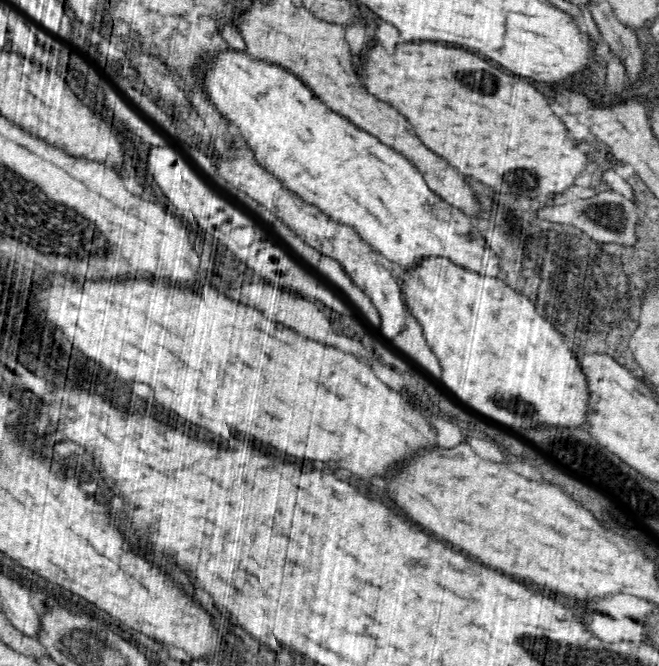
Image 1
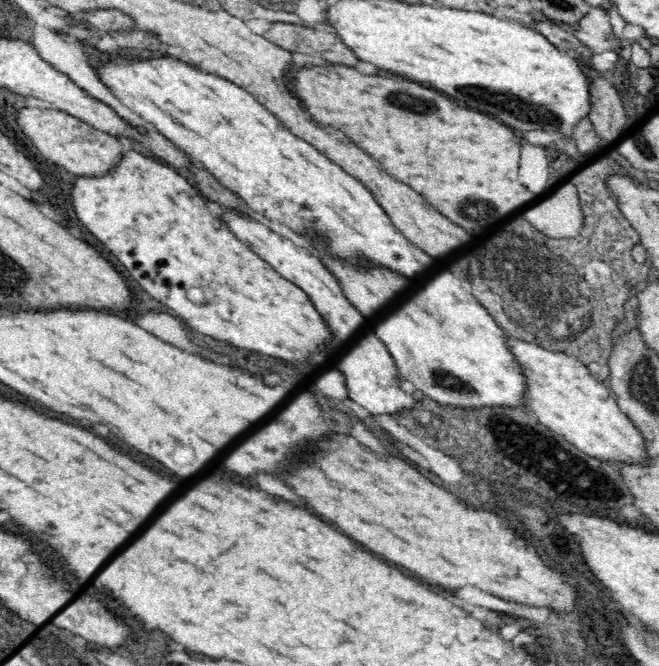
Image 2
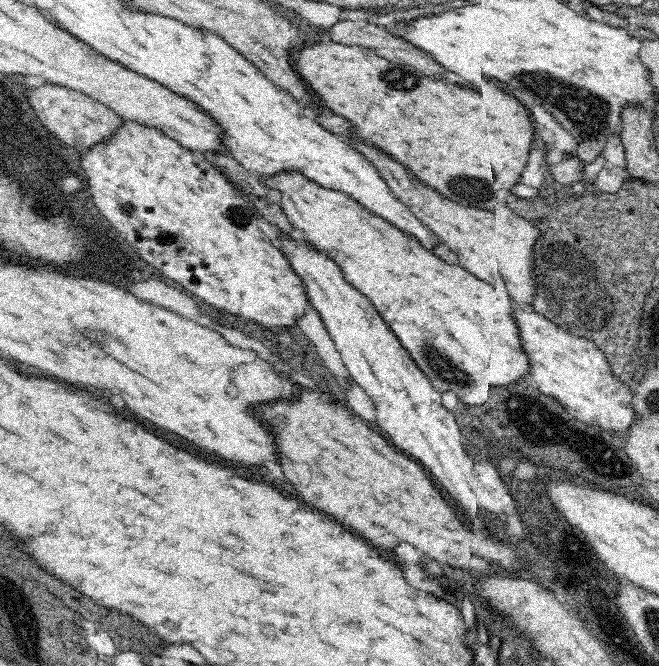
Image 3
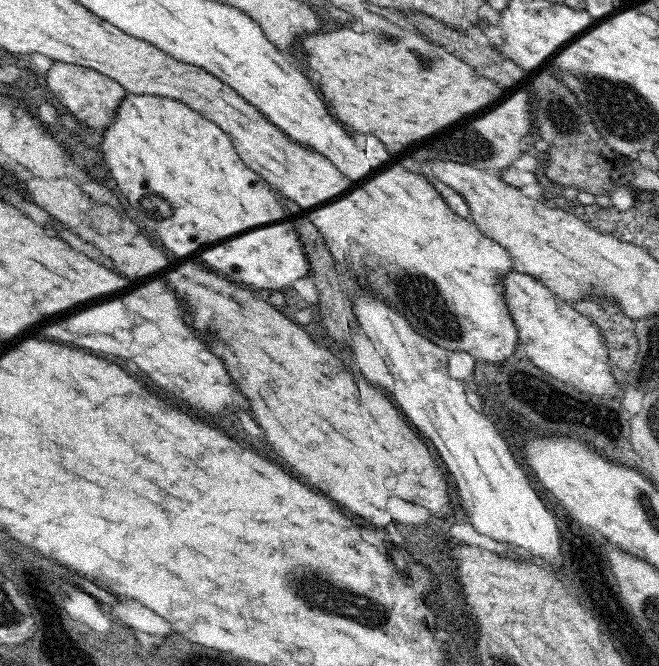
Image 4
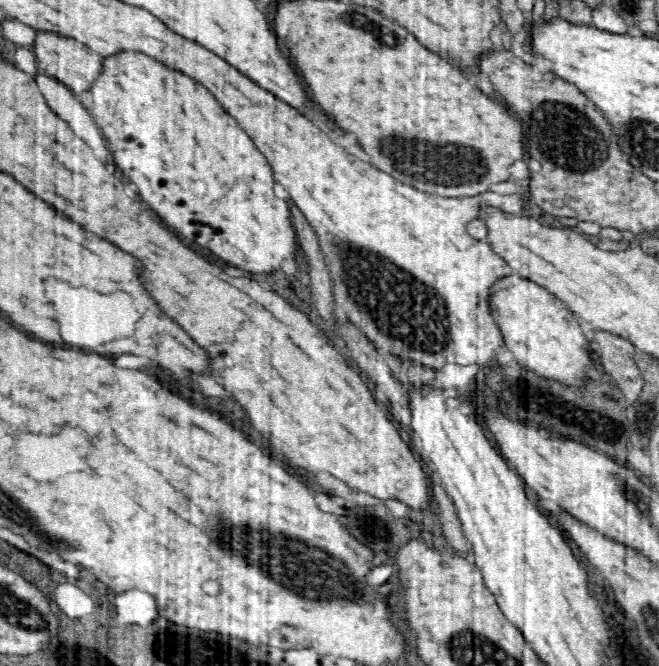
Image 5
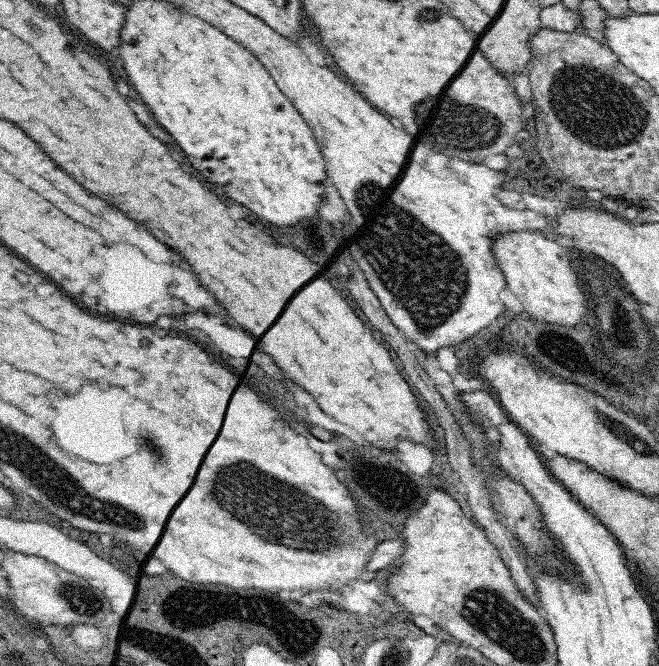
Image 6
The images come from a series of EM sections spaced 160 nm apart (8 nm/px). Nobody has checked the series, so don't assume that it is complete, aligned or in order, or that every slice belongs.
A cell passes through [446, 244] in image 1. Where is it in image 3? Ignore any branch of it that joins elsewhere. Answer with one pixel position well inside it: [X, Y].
[267, 131]

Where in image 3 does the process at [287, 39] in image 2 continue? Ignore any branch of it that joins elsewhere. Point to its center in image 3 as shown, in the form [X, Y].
[385, 44]

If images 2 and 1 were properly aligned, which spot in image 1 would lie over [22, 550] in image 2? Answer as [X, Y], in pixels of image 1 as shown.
[54, 508]

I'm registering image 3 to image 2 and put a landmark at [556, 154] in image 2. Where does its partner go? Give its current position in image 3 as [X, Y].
[575, 127]

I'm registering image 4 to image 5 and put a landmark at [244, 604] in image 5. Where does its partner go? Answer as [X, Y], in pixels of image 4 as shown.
[243, 611]

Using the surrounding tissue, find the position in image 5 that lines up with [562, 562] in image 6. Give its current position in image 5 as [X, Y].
[536, 592]

